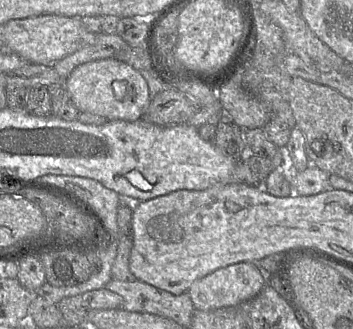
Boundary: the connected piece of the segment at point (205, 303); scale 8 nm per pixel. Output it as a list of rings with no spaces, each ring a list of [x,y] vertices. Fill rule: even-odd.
[[[239,262],[219,268],[197,279],[188,289],[188,294],[196,310],[216,310],[238,305],[254,298],[267,284],[267,275],[253,262]]]

